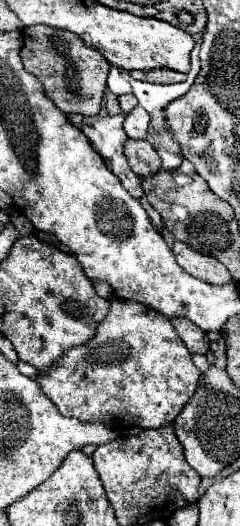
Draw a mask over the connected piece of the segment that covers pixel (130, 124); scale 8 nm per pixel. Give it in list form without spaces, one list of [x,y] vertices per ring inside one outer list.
[[[136,107],[132,113],[126,115],[124,131],[128,133],[130,139],[148,139],[148,123],[150,123],[148,113],[142,107]]]

